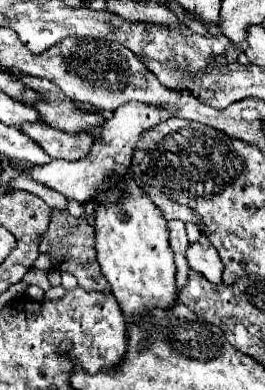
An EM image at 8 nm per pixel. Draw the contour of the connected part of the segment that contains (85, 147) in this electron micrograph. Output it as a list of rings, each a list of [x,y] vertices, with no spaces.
[[[32,124],[32,126],[22,126],[20,128],[26,136],[30,136],[34,142],[38,142],[52,158],[60,160],[82,160],[86,158],[92,148],[92,140],[86,134],[66,134],[58,132],[46,124]]]

